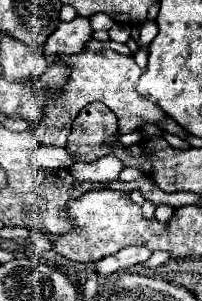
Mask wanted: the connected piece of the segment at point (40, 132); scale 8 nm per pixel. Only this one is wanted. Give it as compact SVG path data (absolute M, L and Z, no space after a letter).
M103 49L101 53L93 53L93 51L81 51L77 55L63 55L61 61L65 61L71 67L71 77L67 81L67 85L61 89L59 99L49 101L47 109L45 109L45 119L39 123L39 127L35 129L37 141L43 145L55 145L55 147L65 147L69 129L73 119L77 117L77 113L93 103L93 101L101 101L105 103L119 119L119 135L125 133L133 133L139 131L145 123L161 123L165 121L165 113L161 107L153 105L151 101L145 101L141 95L137 95L135 91L135 83L137 79L143 75L143 69L135 63L133 57L115 53L111 49Z

